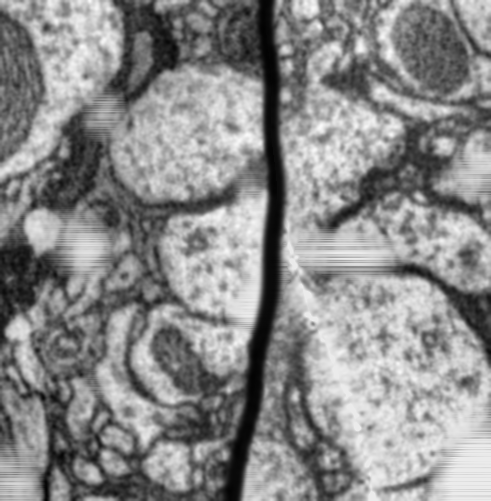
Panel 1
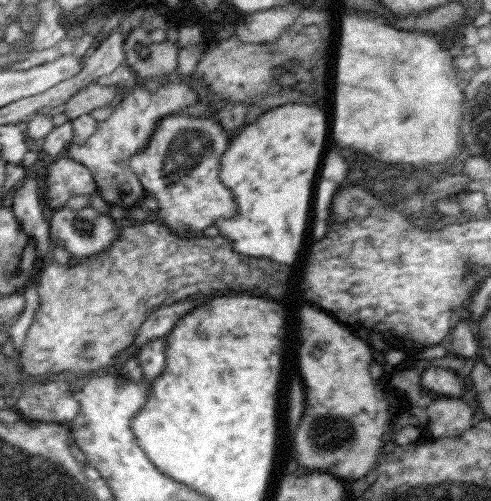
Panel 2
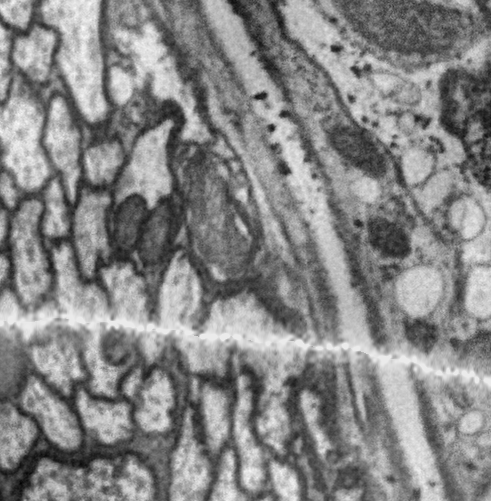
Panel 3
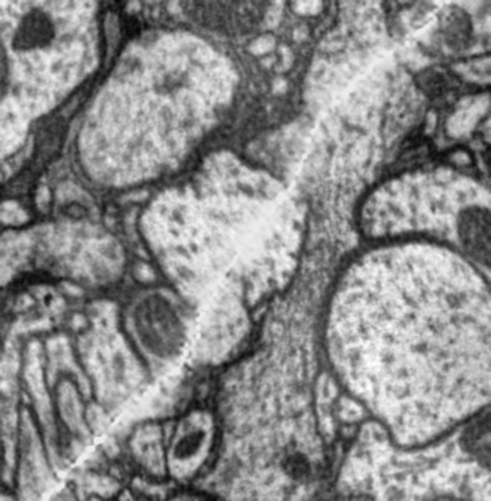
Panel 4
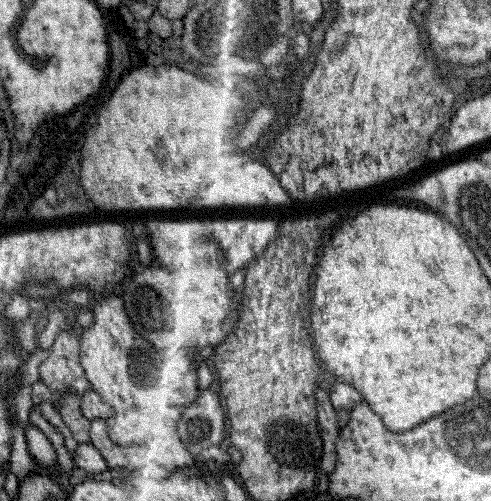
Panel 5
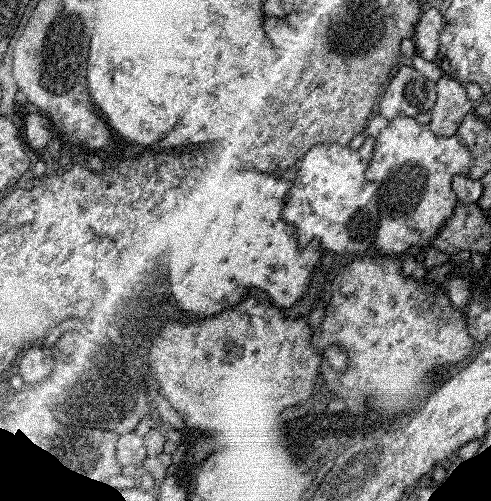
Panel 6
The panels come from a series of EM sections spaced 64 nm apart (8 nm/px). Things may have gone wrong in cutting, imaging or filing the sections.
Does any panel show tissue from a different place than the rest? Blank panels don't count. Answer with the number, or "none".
3

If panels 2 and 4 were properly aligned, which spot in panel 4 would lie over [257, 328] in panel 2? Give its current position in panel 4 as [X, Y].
[360, 312]

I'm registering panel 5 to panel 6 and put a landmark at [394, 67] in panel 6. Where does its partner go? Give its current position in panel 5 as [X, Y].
[233, 434]

